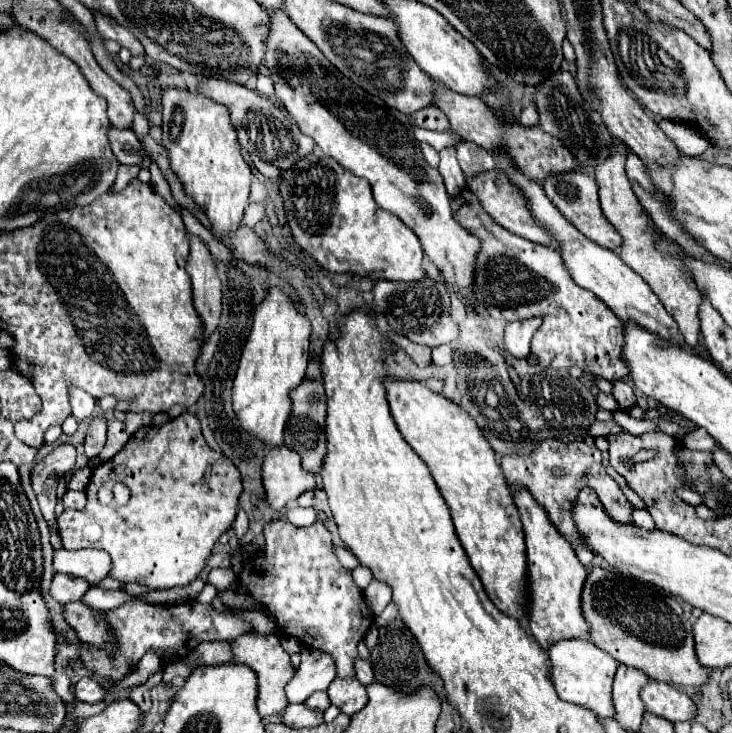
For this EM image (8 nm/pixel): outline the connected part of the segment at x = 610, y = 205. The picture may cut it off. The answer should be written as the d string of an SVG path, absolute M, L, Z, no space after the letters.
M616 140L612 144L612 158L608 158L602 164L596 164L596 182L600 188L600 206L606 216L606 220L616 228L616 232L622 236L622 246L620 246L620 258L626 266L630 266L638 276L644 278L644 282L652 288L652 292L658 296L658 300L664 304L666 312L676 320L680 334L684 338L684 344L690 348L696 348L700 342L700 318L698 318L698 308L702 302L700 292L696 290L694 282L686 276L682 270L680 262L674 258L668 258L660 252L656 252L652 234L650 234L650 220L642 212L642 206L638 204L638 198L634 196L630 182L626 178L624 170L626 162L626 144Z

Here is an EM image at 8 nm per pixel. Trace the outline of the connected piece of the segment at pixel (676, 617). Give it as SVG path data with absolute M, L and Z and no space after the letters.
M594 566L582 592L582 612L590 624L588 638L620 664L638 668L652 680L702 686L708 678L708 670L700 668L696 660L692 622L686 618L676 598L668 596L666 600L664 596L668 594L652 584Z

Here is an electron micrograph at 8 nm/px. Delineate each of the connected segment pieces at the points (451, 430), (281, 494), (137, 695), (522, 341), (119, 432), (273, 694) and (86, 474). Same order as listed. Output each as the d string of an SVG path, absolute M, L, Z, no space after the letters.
M386 378L384 380L390 412L394 416L394 422L398 424L400 434L404 440L412 446L412 450L426 462L444 502L448 504L448 510L452 514L452 522L456 528L456 536L466 550L472 568L476 570L478 578L482 580L488 598L494 602L494 606L508 616L524 618L526 614L526 548L524 548L524 532L522 522L518 516L518 510L512 502L512 492L506 488L504 474L494 458L494 450L484 440L480 428L476 422L454 402L448 398L432 392L422 382L410 382L410 380L398 380L398 378Z
M286 446L268 450L262 464L262 484L266 492L266 504L282 512L286 506L296 502L296 498L316 488L318 478L300 468L300 456Z
M158 672L158 674L154 674L146 684L142 684L142 686L136 686L136 688L132 688L132 690L128 690L128 694L130 694L130 700L134 700L136 702L136 706L146 714L148 710L150 710L150 706L152 706L152 702L150 702L150 690L154 688L154 686L158 686L162 682L162 672Z
M540 318L510 322L504 330L504 350L512 358L526 358L530 354L530 340L536 328L542 324Z
M114 420L114 422L109 423L106 446L100 454L101 459L107 461L114 457L126 442L128 442L128 434L126 434L122 422Z
M246 632L230 642L232 654L236 664L244 664L256 672L258 678L258 700L256 708L260 716L272 716L272 714L282 714L282 710L288 706L284 686L286 682L294 676L294 668L290 666L290 656L282 650L280 638L276 634L258 634L258 632Z
M86 466L84 470L76 470L74 476L71 476L69 489L76 491L84 491L90 482L91 469Z

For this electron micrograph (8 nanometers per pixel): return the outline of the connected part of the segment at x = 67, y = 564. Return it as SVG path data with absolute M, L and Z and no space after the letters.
M54 550L52 566L56 572L80 576L88 580L90 584L100 582L108 576L108 570L112 566L108 552L104 550Z

